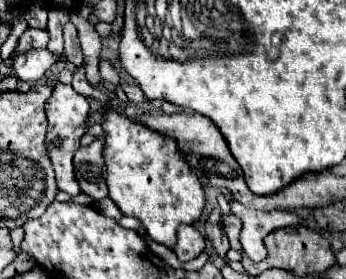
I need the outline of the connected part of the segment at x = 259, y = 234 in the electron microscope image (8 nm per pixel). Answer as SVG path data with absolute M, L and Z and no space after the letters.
M232 201L232 213L242 221L244 229L240 235L240 243L244 253L252 261L262 261L266 257L266 247L262 239L278 229L278 227L292 227L292 225L306 225L306 221L290 211L258 211L258 209L246 209L240 203Z

